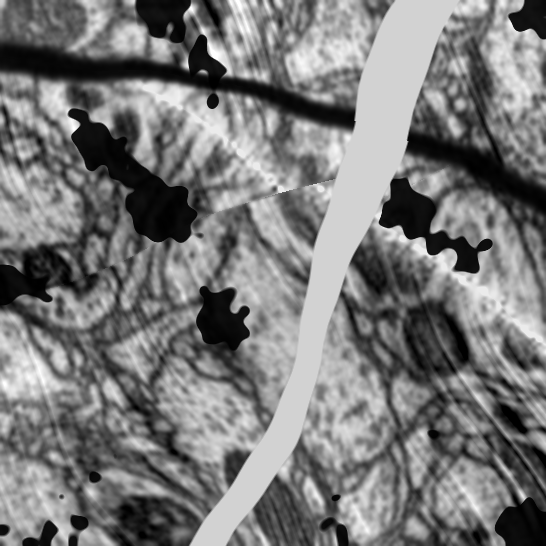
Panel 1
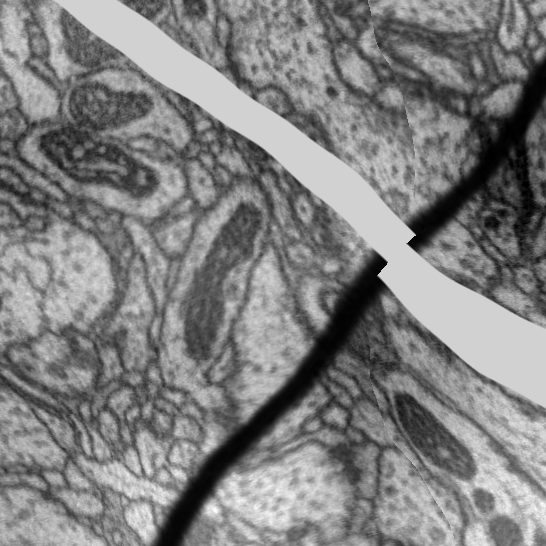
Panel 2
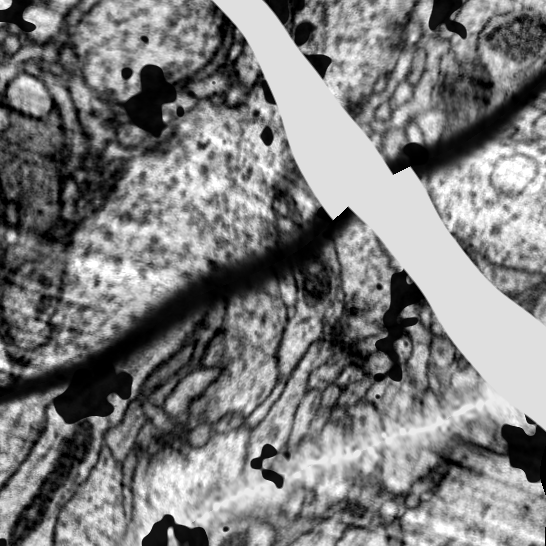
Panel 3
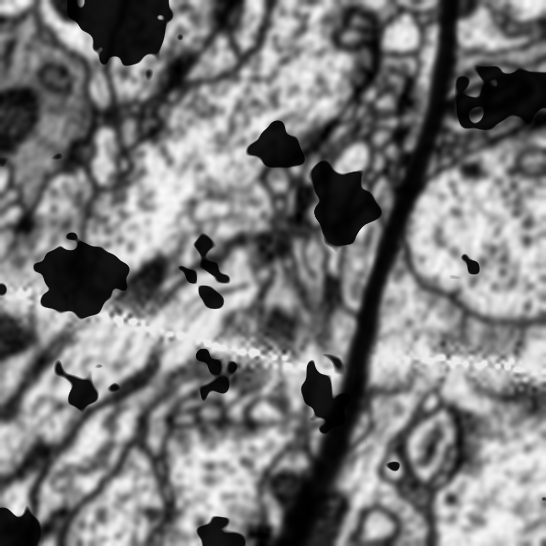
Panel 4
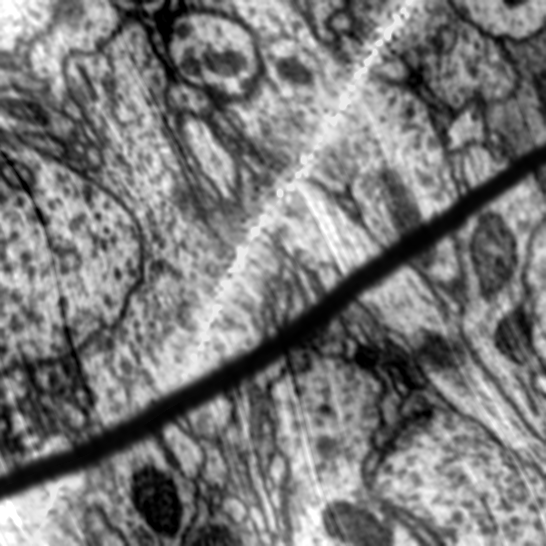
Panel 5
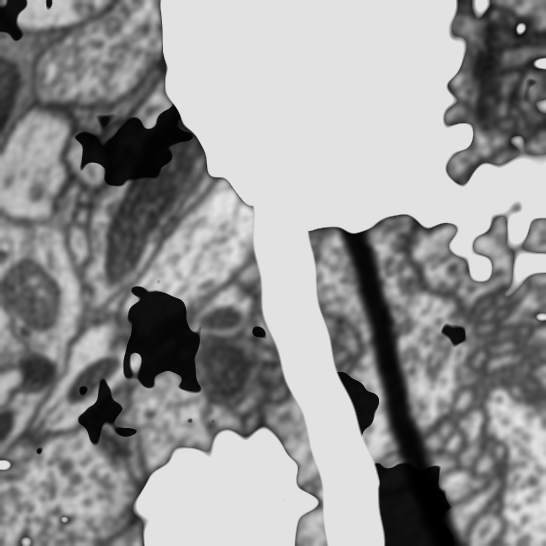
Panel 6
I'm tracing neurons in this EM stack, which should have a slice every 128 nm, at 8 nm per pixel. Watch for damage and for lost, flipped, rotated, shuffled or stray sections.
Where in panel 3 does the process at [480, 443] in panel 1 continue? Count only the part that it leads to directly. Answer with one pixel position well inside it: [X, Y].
[121, 439]

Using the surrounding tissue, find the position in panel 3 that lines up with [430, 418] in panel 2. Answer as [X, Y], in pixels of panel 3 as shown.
[58, 443]

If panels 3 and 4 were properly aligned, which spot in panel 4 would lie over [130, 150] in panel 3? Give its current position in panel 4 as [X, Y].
[136, 131]

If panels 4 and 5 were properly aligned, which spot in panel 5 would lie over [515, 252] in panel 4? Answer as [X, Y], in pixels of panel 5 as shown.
[38, 276]

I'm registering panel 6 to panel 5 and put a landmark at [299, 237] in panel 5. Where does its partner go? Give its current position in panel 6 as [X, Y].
[240, 236]

